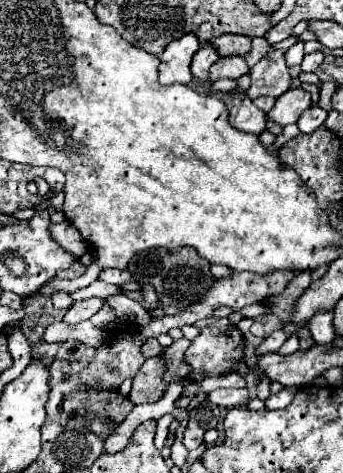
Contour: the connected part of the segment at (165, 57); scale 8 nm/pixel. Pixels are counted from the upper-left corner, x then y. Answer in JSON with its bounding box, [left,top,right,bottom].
[158,34,200,84]

